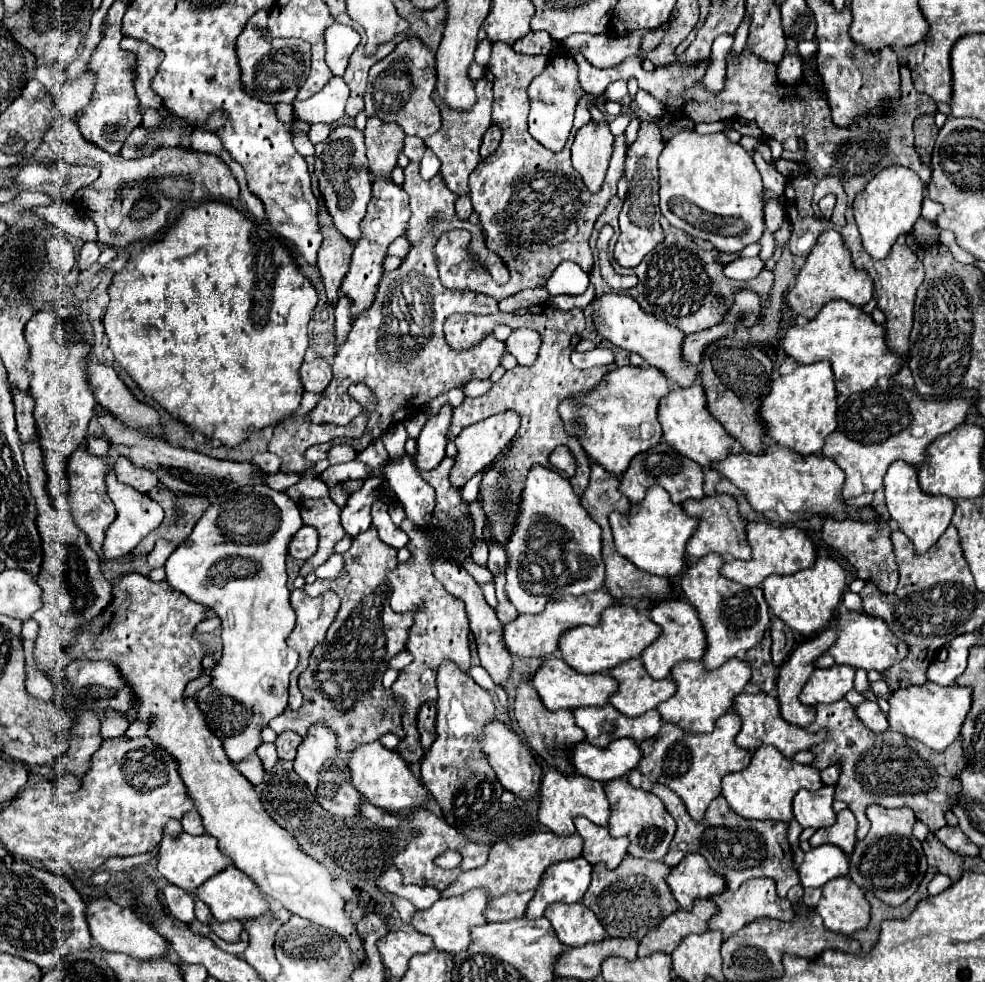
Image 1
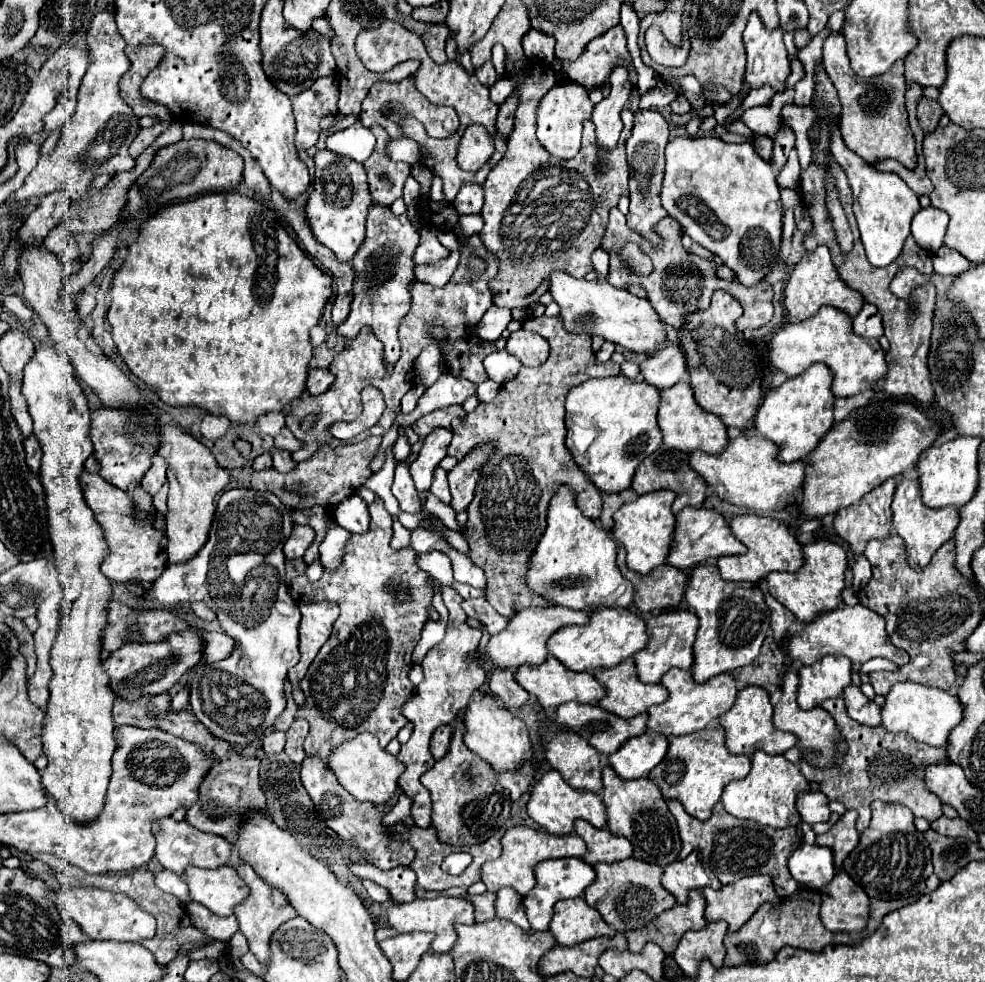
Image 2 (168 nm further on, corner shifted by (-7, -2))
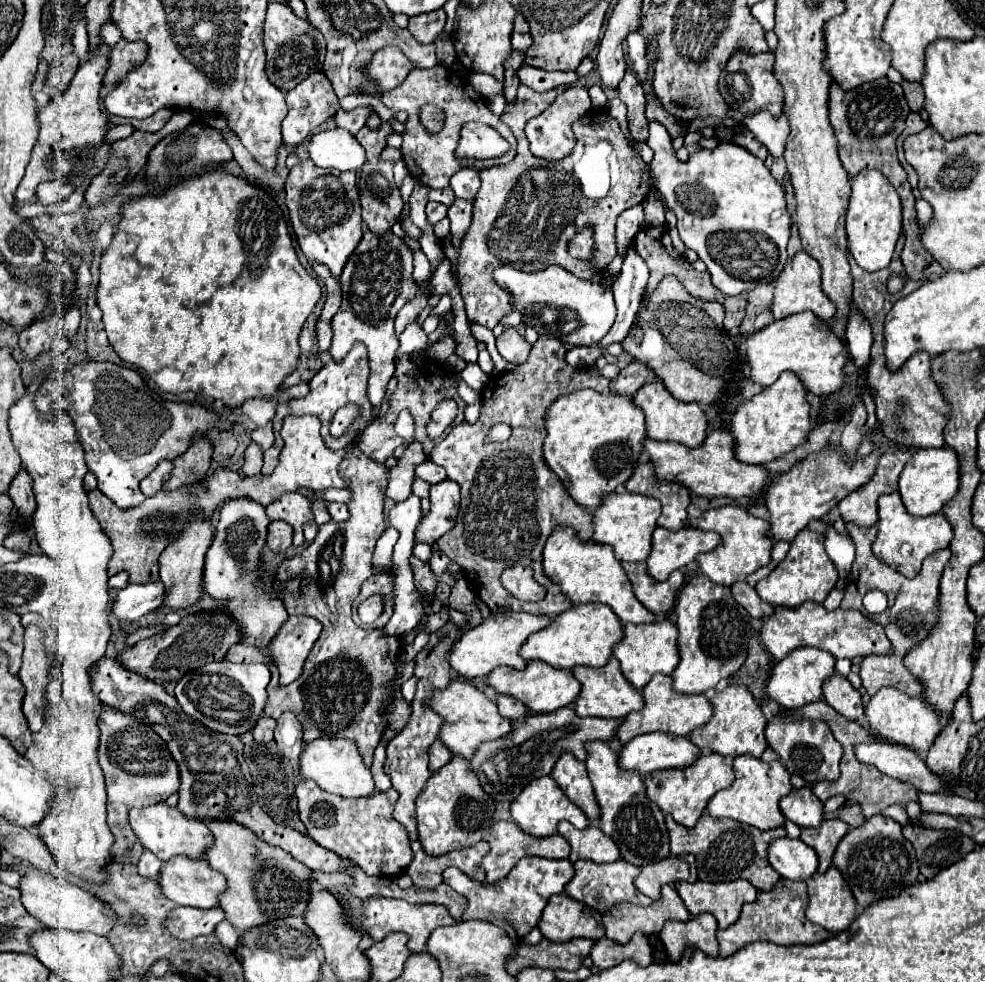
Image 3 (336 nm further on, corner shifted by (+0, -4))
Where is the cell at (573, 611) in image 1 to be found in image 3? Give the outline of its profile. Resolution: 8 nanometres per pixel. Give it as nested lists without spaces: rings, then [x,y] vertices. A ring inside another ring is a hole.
[[[502,613],[502,615],[490,615],[482,619],[480,625],[470,627],[462,633],[462,637],[454,643],[448,661],[452,669],[466,679],[472,677],[484,677],[488,671],[506,665],[512,669],[524,669],[526,661],[520,657],[520,645],[532,635],[534,631],[540,631],[550,623],[550,617],[546,615],[530,615],[530,613]]]

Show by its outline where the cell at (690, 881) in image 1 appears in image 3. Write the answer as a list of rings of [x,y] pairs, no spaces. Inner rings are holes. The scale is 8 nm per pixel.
[[[664,857],[662,861],[644,865],[634,885],[650,899],[660,899],[660,887],[676,881],[696,881],[696,873],[690,869],[686,859]]]

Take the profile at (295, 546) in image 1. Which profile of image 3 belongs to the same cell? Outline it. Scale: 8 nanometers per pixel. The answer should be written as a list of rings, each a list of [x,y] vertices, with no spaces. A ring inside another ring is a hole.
[[[272,521],[268,525],[266,545],[276,553],[286,553],[286,549],[292,545],[292,527],[288,527],[284,521]]]

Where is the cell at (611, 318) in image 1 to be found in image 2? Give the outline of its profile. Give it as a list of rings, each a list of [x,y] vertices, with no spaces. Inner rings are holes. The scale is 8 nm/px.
[[[553,273],[549,291],[553,293],[553,301],[561,307],[559,315],[563,319],[565,329],[571,333],[599,335],[605,341],[649,357],[657,351],[657,347],[667,343],[665,323],[659,319],[657,311],[649,305],[647,299],[635,297],[627,289],[617,289],[607,281],[587,281],[575,279],[567,273]]]

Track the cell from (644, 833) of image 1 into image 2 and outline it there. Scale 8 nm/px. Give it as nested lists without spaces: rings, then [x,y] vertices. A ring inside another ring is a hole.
[[[605,767],[601,797],[607,807],[609,831],[619,837],[623,835],[631,841],[635,859],[655,863],[659,867],[667,867],[667,865],[671,865],[671,861],[677,859],[677,855],[681,851],[679,829],[675,823],[675,817],[667,809],[667,803],[655,783],[651,783],[647,777],[641,777],[635,781],[623,781],[615,775],[615,771]]]

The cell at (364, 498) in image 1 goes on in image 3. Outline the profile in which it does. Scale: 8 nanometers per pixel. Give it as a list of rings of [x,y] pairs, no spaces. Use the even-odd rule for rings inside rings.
[[[328,503],[328,513],[334,521],[346,521],[348,519],[348,507],[344,503]]]

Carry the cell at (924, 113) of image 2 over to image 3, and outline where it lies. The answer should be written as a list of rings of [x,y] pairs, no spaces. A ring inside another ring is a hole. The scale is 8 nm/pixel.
[[[902,81],[900,83],[904,89],[904,97],[908,101],[908,107],[912,111],[920,111],[924,107],[924,91],[920,83],[912,83],[912,81]]]

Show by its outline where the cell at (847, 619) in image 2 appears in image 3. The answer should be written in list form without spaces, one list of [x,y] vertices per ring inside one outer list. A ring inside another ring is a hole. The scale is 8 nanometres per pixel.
[[[804,601],[802,605],[788,609],[788,607],[774,607],[774,613],[762,619],[764,625],[760,629],[760,639],[766,651],[776,659],[784,659],[796,647],[816,647],[832,653],[836,659],[854,659],[858,655],[866,657],[872,653],[886,655],[890,651],[890,641],[884,635],[884,627],[870,621],[860,611],[844,611],[834,609],[826,611],[822,605],[814,601]]]

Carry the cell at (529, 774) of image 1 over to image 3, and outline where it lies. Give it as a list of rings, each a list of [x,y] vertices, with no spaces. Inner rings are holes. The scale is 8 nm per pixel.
[[[450,681],[446,689],[438,689],[428,699],[428,705],[434,713],[444,717],[444,723],[440,727],[440,741],[454,753],[462,755],[464,759],[470,759],[476,753],[476,747],[484,741],[494,741],[512,731],[512,721],[502,717],[496,709],[496,703],[490,701],[480,689],[470,685],[468,681]]]

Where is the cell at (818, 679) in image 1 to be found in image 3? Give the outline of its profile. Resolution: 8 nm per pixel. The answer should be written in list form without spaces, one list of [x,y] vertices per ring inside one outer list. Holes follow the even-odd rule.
[[[798,647],[790,651],[782,661],[774,663],[766,693],[770,699],[774,699],[784,709],[798,709],[806,703],[812,703],[822,697],[822,683],[832,675],[834,671],[834,657],[828,651],[816,649],[816,647]]]

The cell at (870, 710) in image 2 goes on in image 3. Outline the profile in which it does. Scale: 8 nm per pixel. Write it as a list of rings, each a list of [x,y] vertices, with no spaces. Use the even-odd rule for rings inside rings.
[[[834,673],[824,681],[822,685],[824,699],[828,701],[830,707],[834,707],[838,713],[842,713],[850,721],[864,721],[864,705],[858,689],[852,687],[852,683],[840,675]]]

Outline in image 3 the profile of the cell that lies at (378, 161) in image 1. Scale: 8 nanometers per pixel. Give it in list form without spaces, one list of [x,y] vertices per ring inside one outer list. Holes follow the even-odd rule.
[[[386,121],[382,123],[378,129],[368,129],[362,127],[362,131],[358,131],[356,139],[358,143],[362,143],[362,147],[366,149],[366,163],[358,169],[356,173],[356,185],[358,185],[358,193],[360,193],[360,205],[362,205],[362,221],[364,227],[368,231],[372,231],[374,235],[384,235],[392,229],[394,223],[398,223],[402,209],[404,209],[404,201],[400,197],[400,189],[394,183],[394,175],[392,175],[392,161],[384,161],[380,155],[386,149],[386,137],[392,133],[392,125]]]

